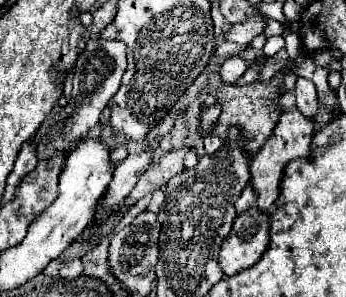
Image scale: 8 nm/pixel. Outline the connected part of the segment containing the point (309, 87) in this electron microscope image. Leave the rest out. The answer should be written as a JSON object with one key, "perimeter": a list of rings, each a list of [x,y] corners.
{"perimeter":[[[297,78],[295,82],[295,96],[297,96],[297,108],[307,116],[307,118],[315,118],[317,114],[317,90],[315,84],[305,80],[305,78]]]}

